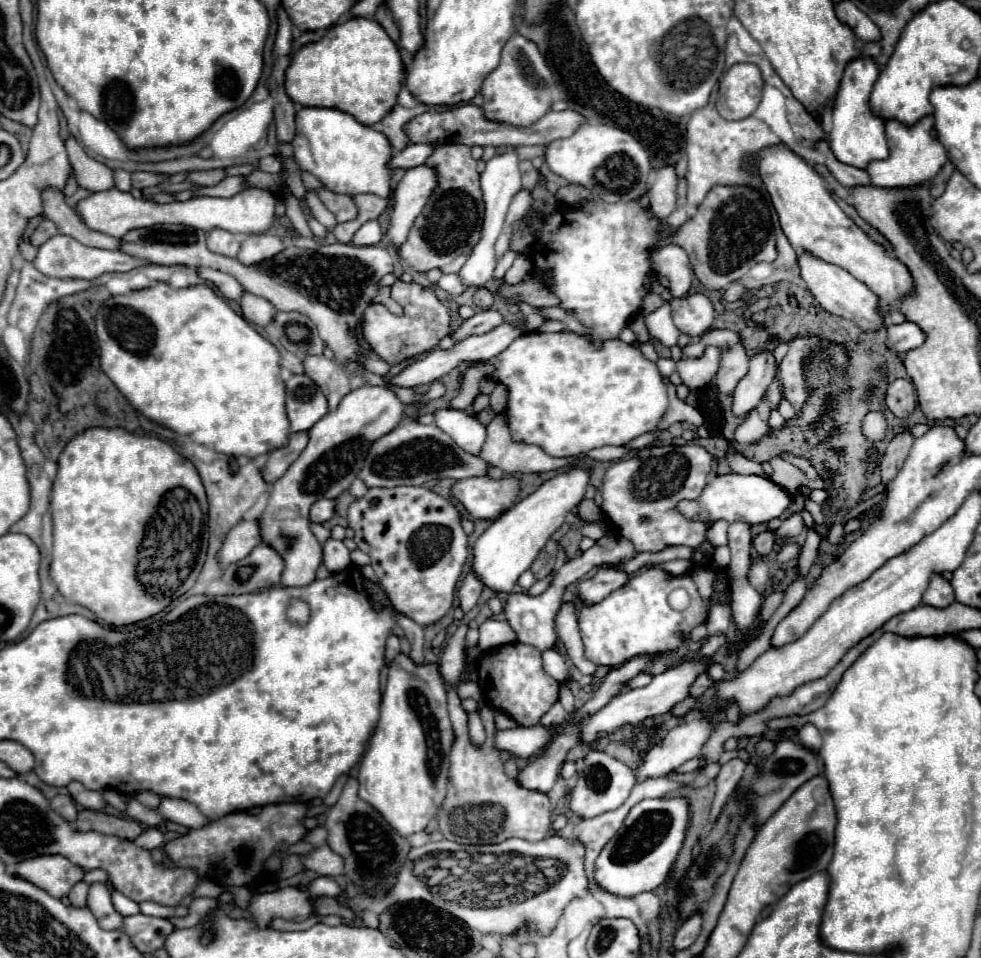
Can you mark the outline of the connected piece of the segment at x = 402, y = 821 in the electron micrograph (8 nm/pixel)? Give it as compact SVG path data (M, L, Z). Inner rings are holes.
M399 653L387 673L377 729L359 765L359 797L371 803L399 835L411 837L423 831L445 799L451 745L453 727L439 667L415 665Z

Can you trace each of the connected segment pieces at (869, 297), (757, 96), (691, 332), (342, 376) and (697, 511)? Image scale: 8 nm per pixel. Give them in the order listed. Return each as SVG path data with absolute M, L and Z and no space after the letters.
M799 253L797 255L801 279L807 283L809 293L815 297L815 301L829 313L841 315L847 319L853 319L861 329L877 329L879 323L883 323L883 315L879 311L879 297L859 279L855 279L849 271L835 267L811 253Z
M753 63L733 65L719 83L717 111L725 119L745 119L753 115L761 101L763 79Z
M653 283L653 291L659 293L665 301L671 301L673 323L681 333L689 337L697 337L697 335L703 335L711 327L713 305L705 295L695 293L695 295L685 295L681 299L673 299L669 291L661 287L659 283Z
M303 355L303 365L305 375L321 387L329 401L329 409L333 411L339 405L339 401L351 391L349 373L341 367L341 363L323 355Z
M719 475L715 479L707 481L707 487L701 491L697 499L683 499L677 503L677 511L687 519L699 519L699 521L745 521L751 525L767 523L773 517L781 517L781 513L791 505L791 497L779 489L773 481L757 475Z

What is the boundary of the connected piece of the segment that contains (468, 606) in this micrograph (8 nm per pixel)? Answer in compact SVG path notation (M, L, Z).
M469 573L469 575L463 579L461 587L459 587L459 601L461 601L461 609L463 609L465 613L475 607L481 591L483 591L483 583L481 583L473 573Z

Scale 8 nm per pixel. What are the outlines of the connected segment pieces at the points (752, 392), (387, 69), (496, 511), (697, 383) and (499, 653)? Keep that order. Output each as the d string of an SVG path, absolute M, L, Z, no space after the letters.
M761 351L755 357L751 357L749 373L739 381L739 385L733 391L733 407L731 407L733 415L743 417L751 409L755 409L759 405L763 393L771 385L773 377L775 377L773 353Z
M351 17L331 27L319 41L303 45L285 71L287 95L303 107L333 107L373 125L395 107L405 69L395 41L375 19Z
M489 475L467 477L453 483L451 495L473 519L495 521L515 505L519 495L519 479L511 475L505 475L503 479L493 479Z
M707 345L703 349L701 357L692 357L674 361L673 359L659 359L657 367L663 377L669 377L673 371L677 371L682 383L689 389L703 389L715 379L715 373L719 369L723 357L723 349L715 345Z
M509 643L497 649L485 651L477 661L479 687L483 697L493 709L503 711L521 727L537 725L539 719L551 709L551 705L559 699L559 683L545 673L541 663L541 651L527 643Z

